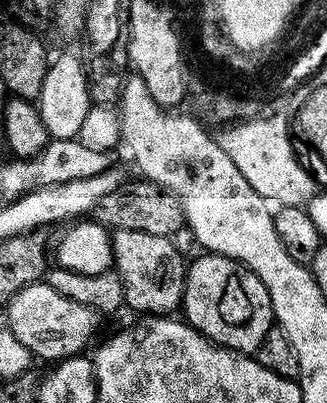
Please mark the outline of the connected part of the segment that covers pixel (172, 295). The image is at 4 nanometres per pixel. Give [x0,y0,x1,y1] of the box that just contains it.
[112,229,184,314]

